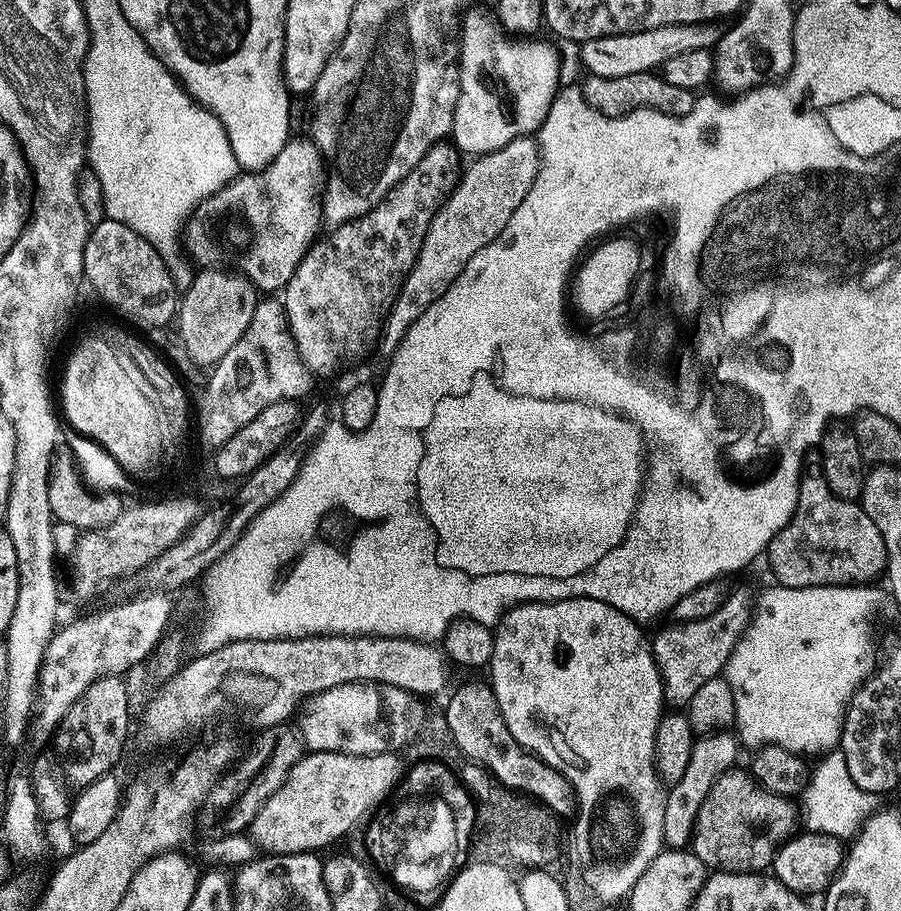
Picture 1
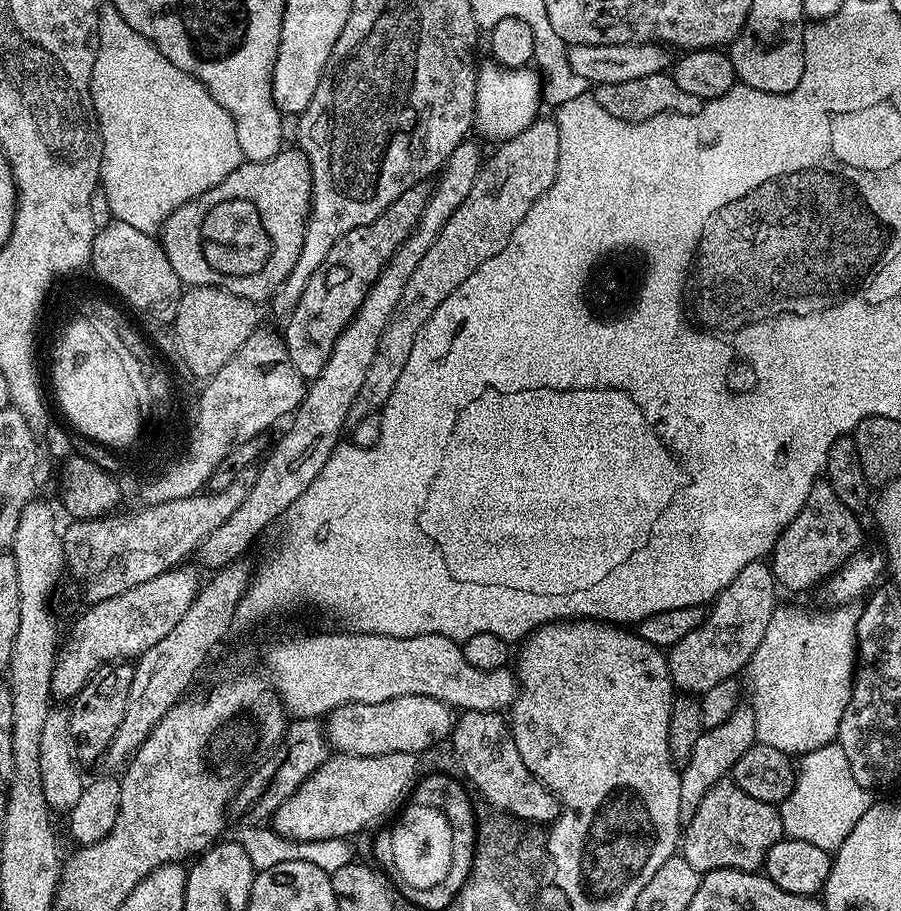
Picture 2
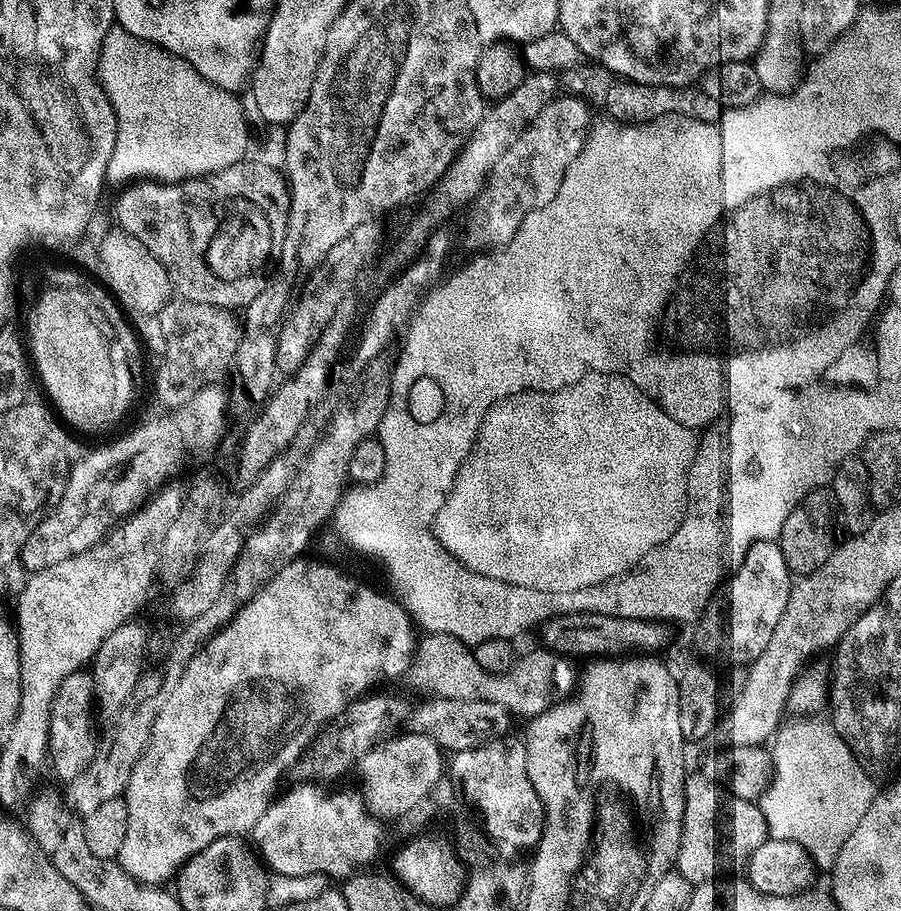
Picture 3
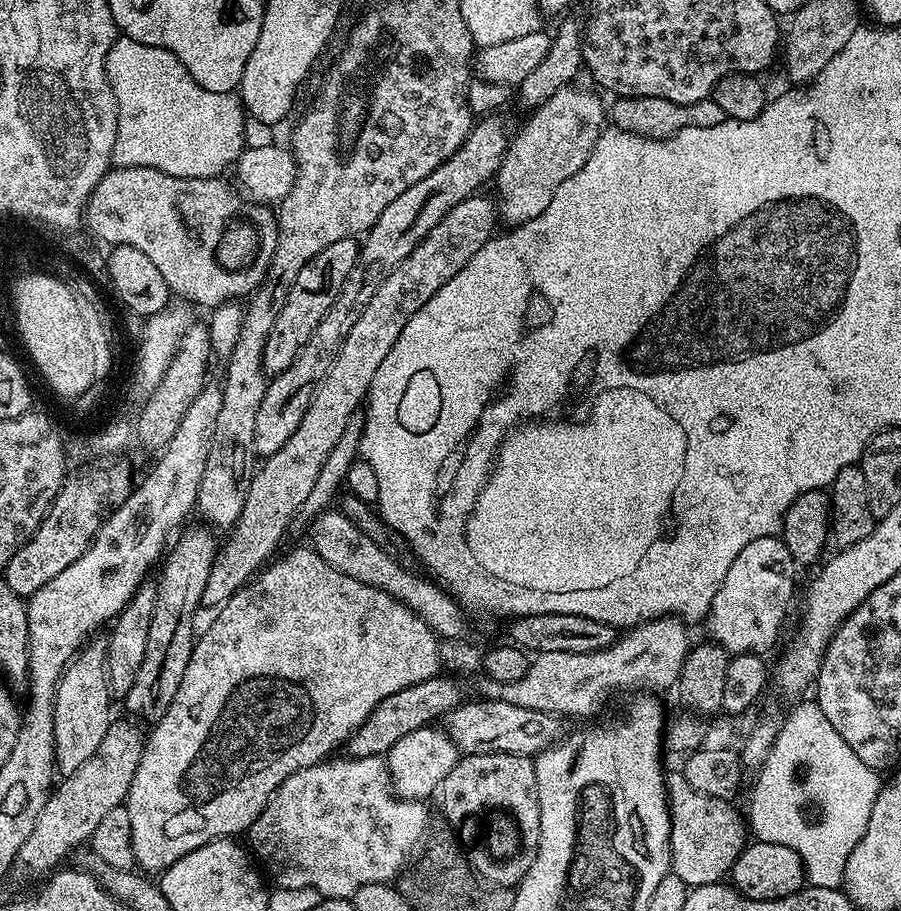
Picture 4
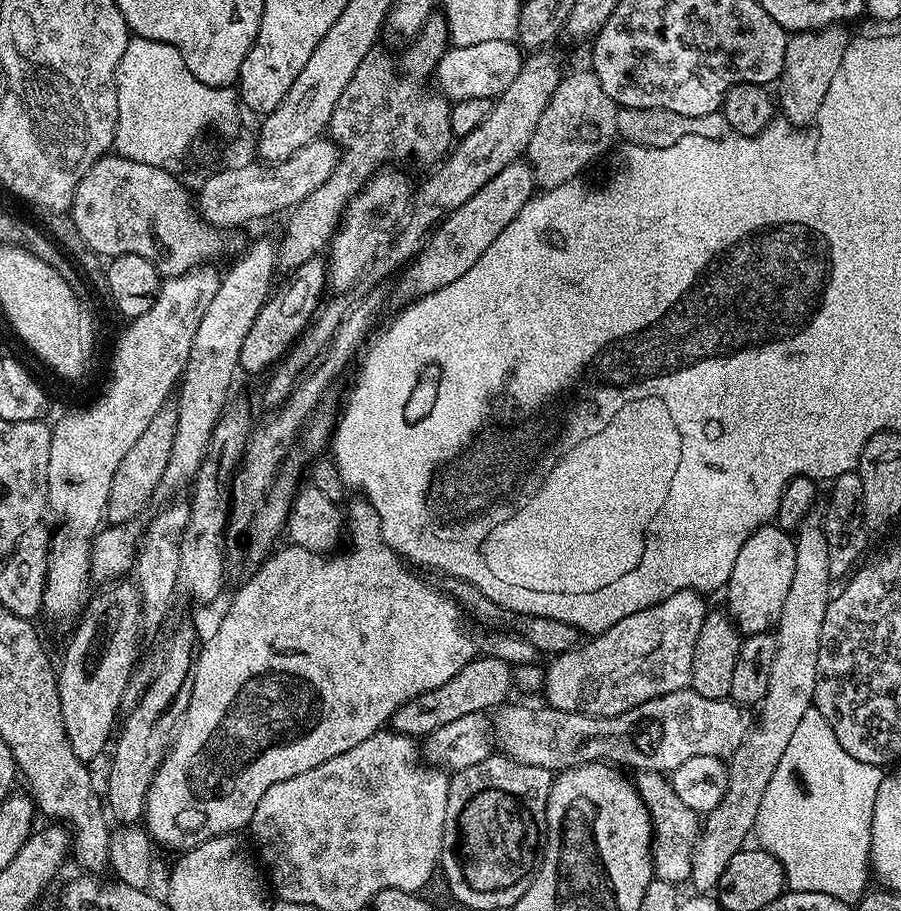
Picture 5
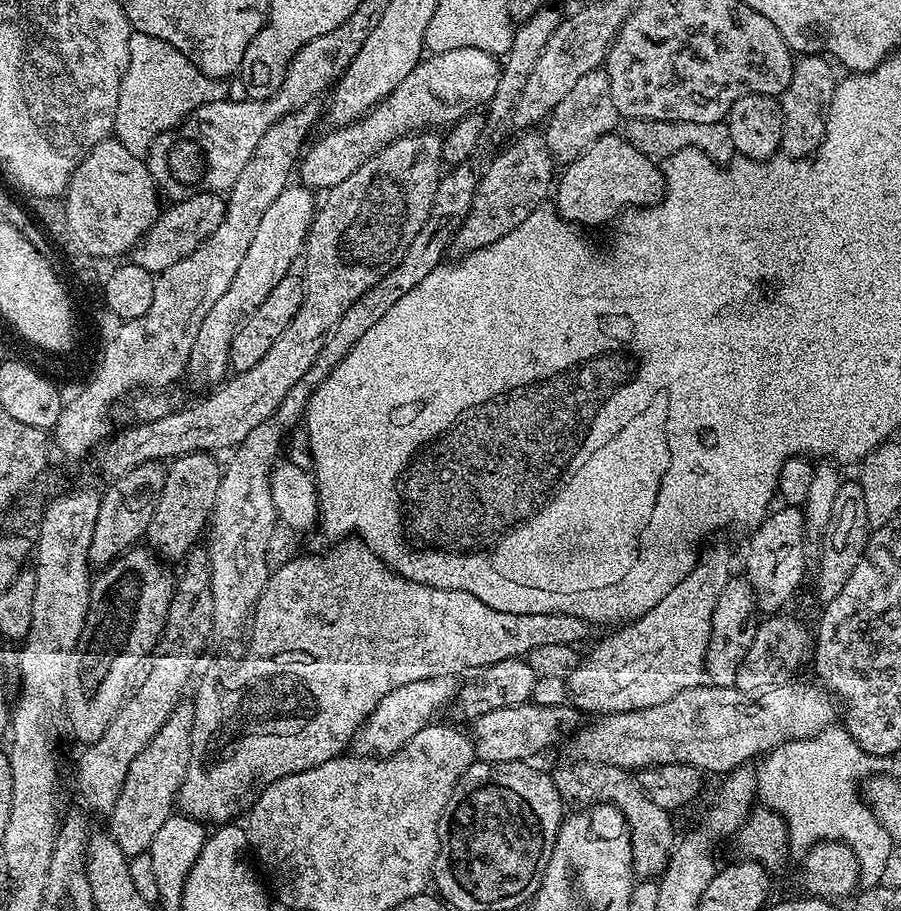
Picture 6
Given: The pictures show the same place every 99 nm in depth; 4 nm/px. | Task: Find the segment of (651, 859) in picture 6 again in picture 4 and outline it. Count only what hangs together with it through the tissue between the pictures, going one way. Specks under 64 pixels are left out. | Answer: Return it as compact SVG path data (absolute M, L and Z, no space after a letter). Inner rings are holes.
M680 770L665 775L664 790L668 793L668 813L672 819L671 875L682 878L682 882L692 888L721 883L731 873L738 854L746 846L746 820L741 809L739 812L735 803L694 790Z

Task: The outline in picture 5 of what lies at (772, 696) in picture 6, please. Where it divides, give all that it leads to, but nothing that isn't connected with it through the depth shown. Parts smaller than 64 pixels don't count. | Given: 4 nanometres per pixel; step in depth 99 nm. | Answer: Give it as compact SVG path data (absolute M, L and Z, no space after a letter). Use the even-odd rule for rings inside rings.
M691 687L650 698L650 702L617 716L587 716L585 712L512 703L505 703L495 713L496 720L494 716L494 740L499 751L526 766L542 766L542 770L553 774L583 764L603 763L671 774L682 762L698 758L698 754L731 757L750 731L750 720L748 724L744 713L747 711L735 700L702 698Z

